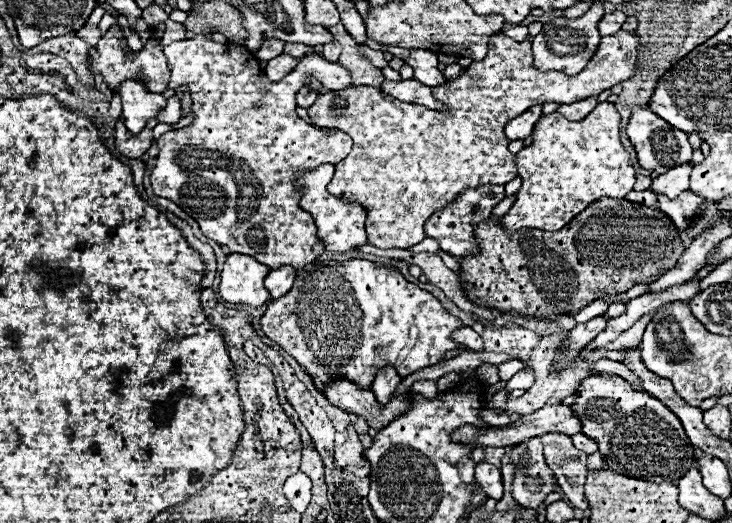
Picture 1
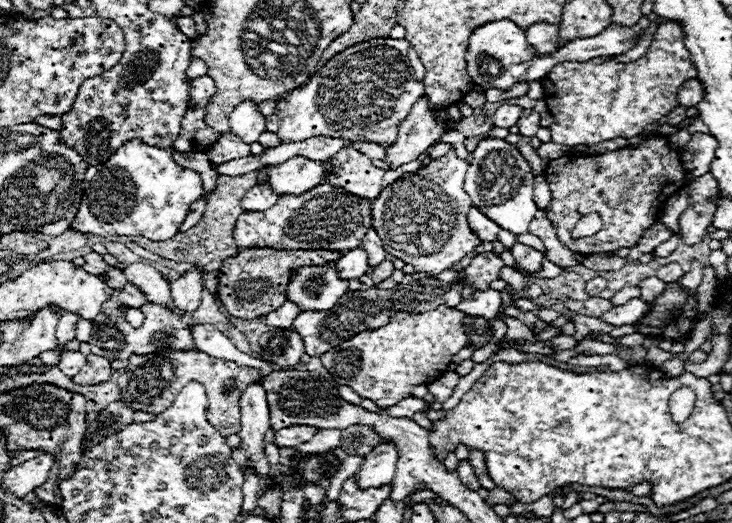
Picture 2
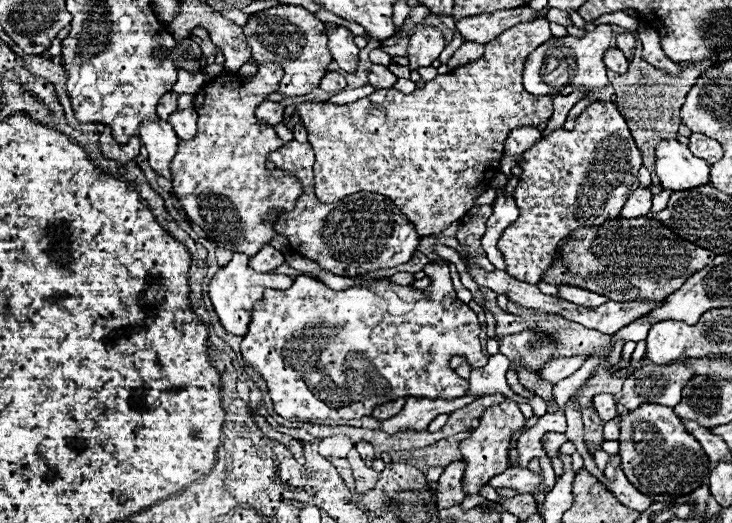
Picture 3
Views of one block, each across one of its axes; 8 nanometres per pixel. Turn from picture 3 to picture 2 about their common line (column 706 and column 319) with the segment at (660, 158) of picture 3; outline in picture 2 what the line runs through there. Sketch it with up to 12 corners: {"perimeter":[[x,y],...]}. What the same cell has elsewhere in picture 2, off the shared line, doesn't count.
{"perimeter":[[308,158],[268,168],[276,194],[302,194],[324,184],[326,168]]}

